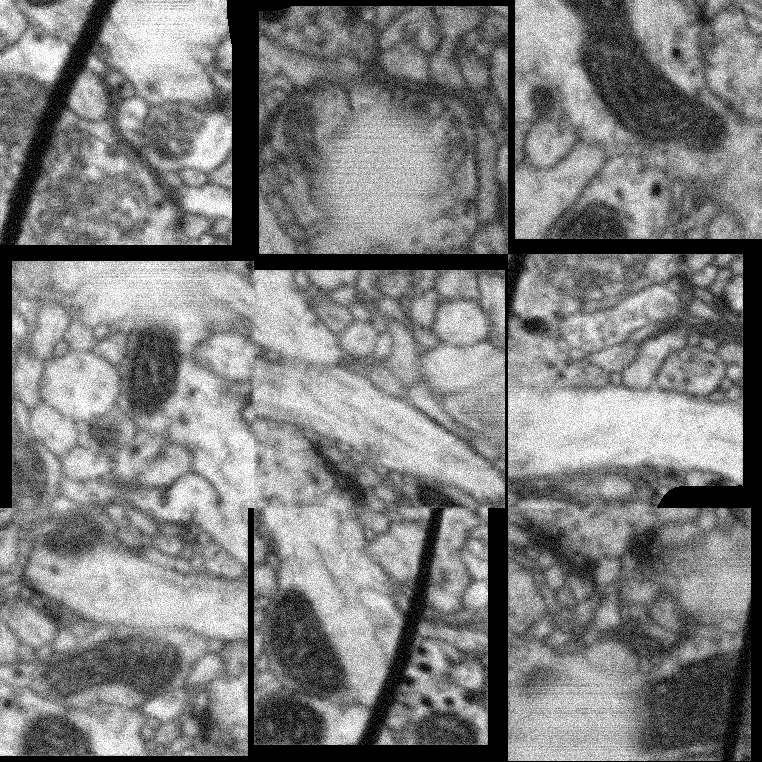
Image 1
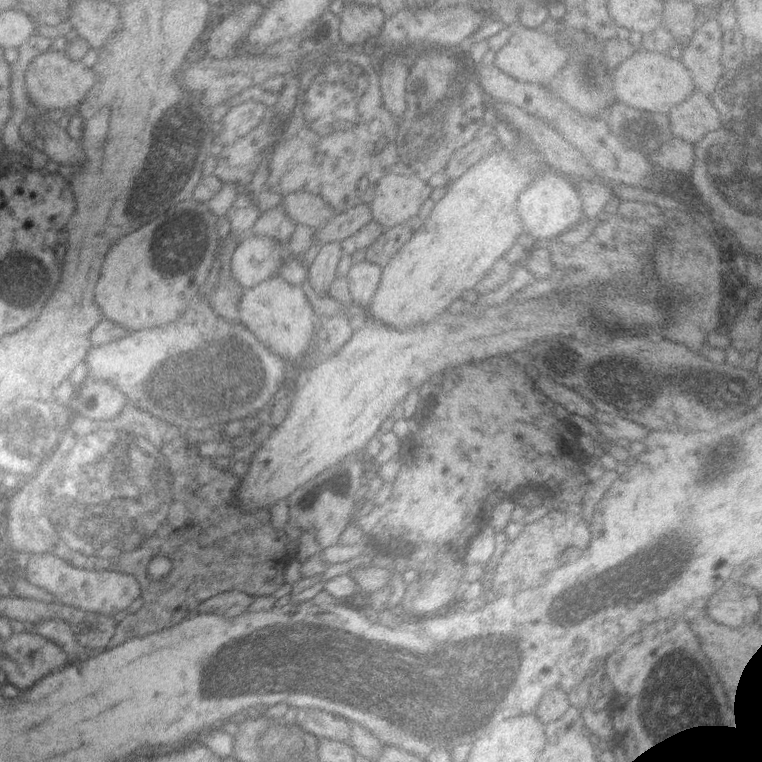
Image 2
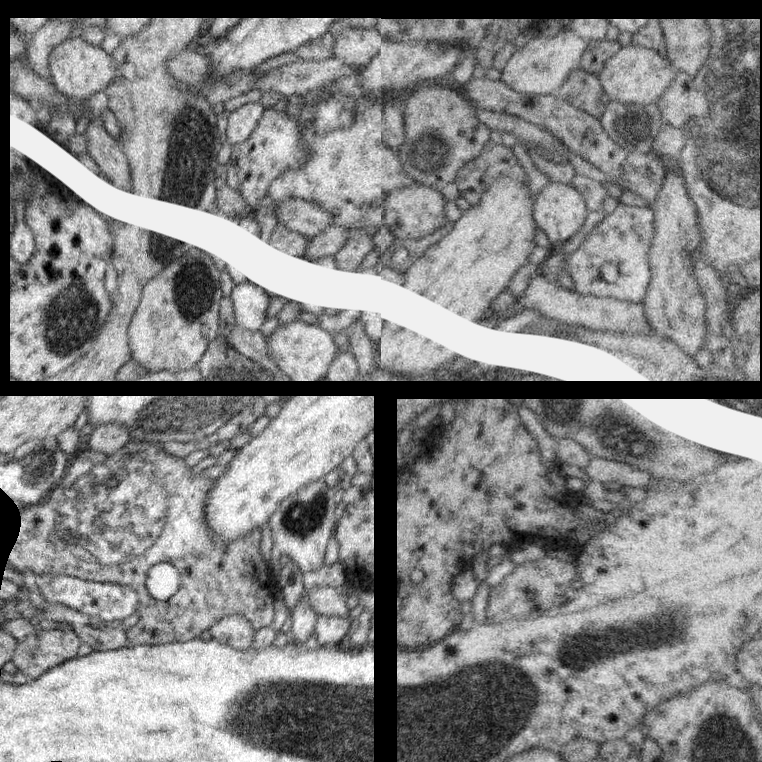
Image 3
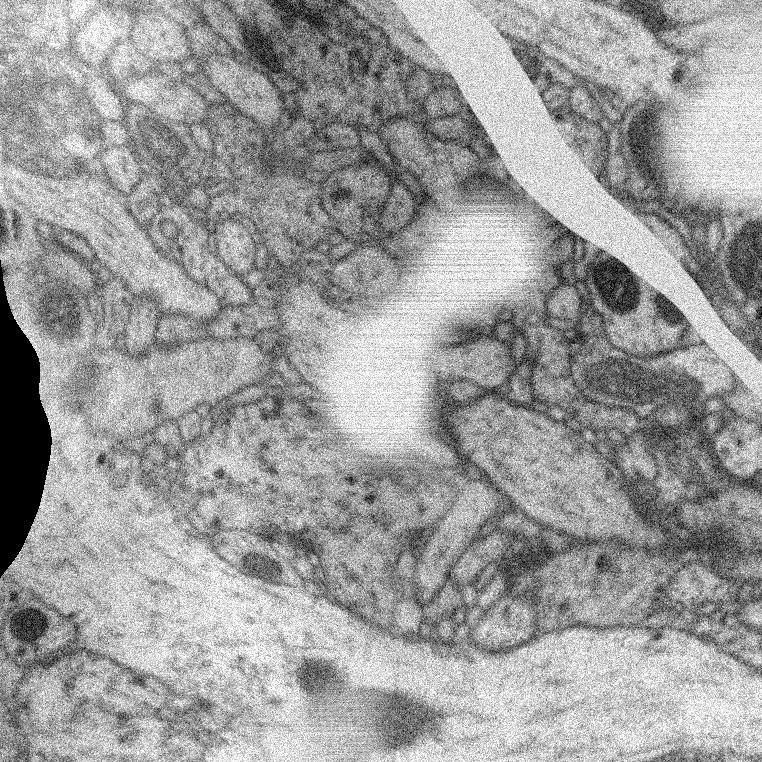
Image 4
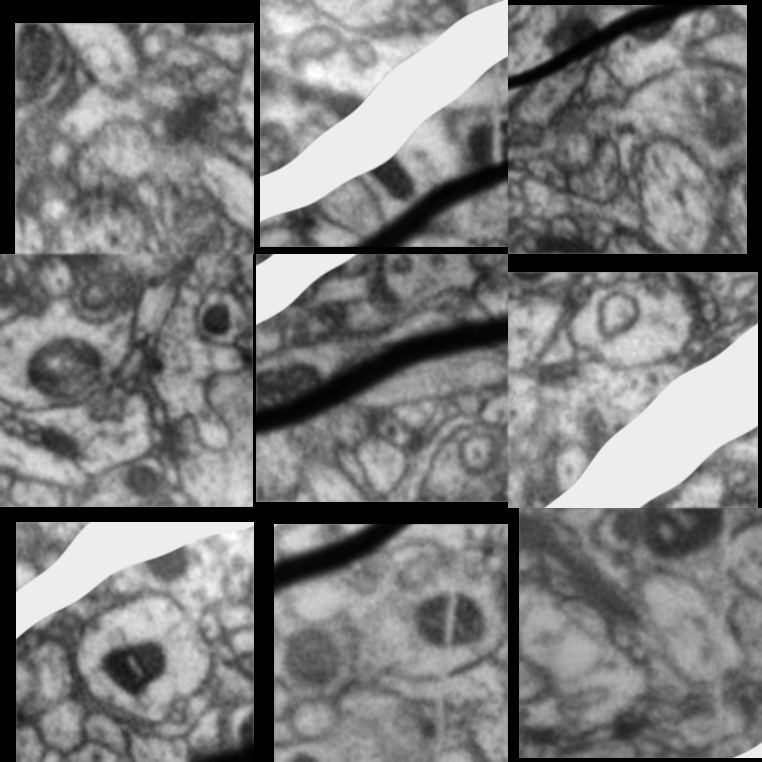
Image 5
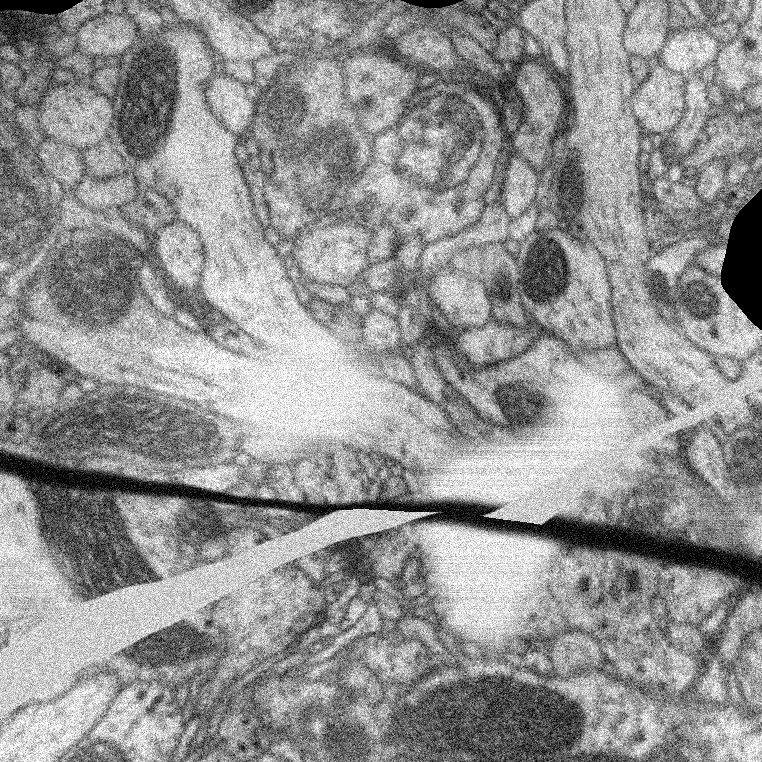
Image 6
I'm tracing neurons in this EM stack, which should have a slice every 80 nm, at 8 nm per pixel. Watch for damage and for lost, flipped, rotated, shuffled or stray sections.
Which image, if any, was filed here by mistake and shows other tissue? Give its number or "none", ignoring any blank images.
5

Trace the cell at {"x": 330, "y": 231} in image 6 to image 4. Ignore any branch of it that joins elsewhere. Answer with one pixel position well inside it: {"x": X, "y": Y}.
{"x": 370, "y": 273}

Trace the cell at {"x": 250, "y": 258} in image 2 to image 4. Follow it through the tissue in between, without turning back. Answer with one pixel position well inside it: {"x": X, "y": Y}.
{"x": 565, "y": 302}

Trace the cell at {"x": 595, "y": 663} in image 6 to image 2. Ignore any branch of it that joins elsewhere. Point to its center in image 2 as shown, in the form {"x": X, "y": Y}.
{"x": 230, "y": 603}

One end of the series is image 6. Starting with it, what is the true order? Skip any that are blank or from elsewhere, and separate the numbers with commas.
6, 1, 2, 3, 4

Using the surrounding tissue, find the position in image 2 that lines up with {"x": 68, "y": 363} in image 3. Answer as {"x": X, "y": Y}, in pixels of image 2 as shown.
{"x": 30, "y": 321}

